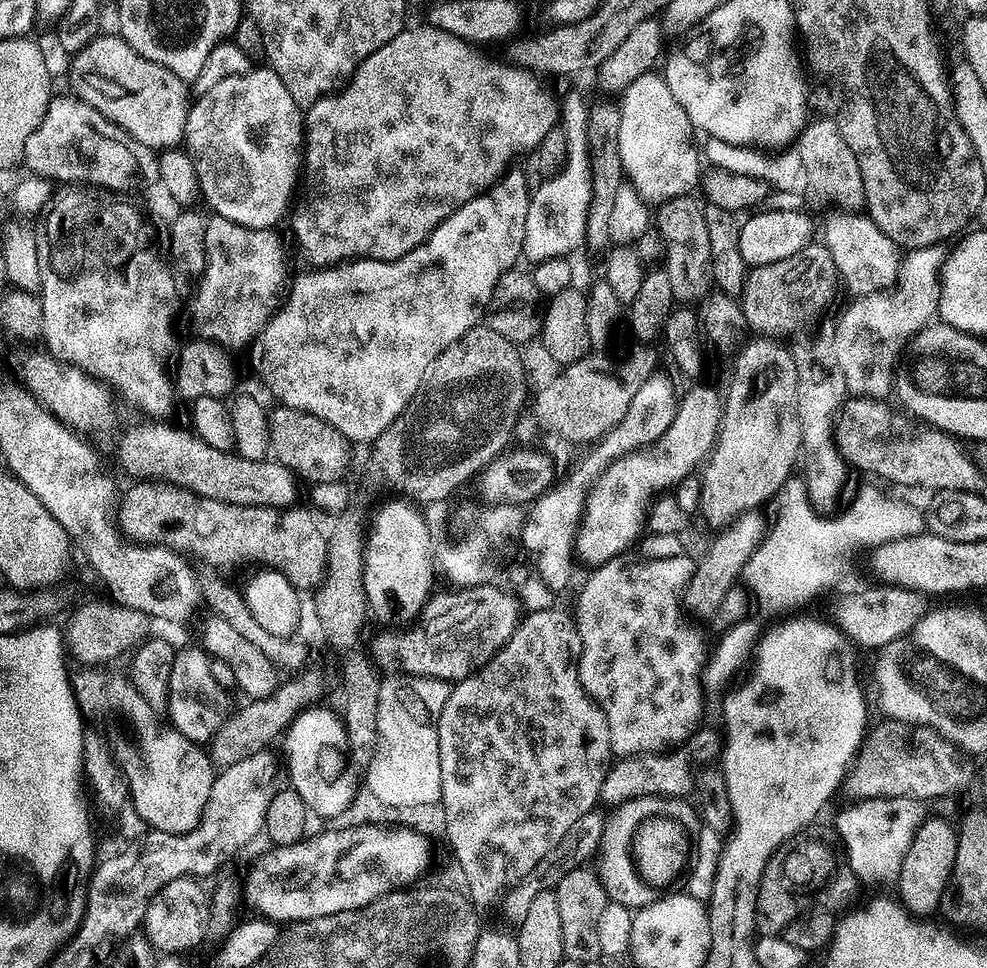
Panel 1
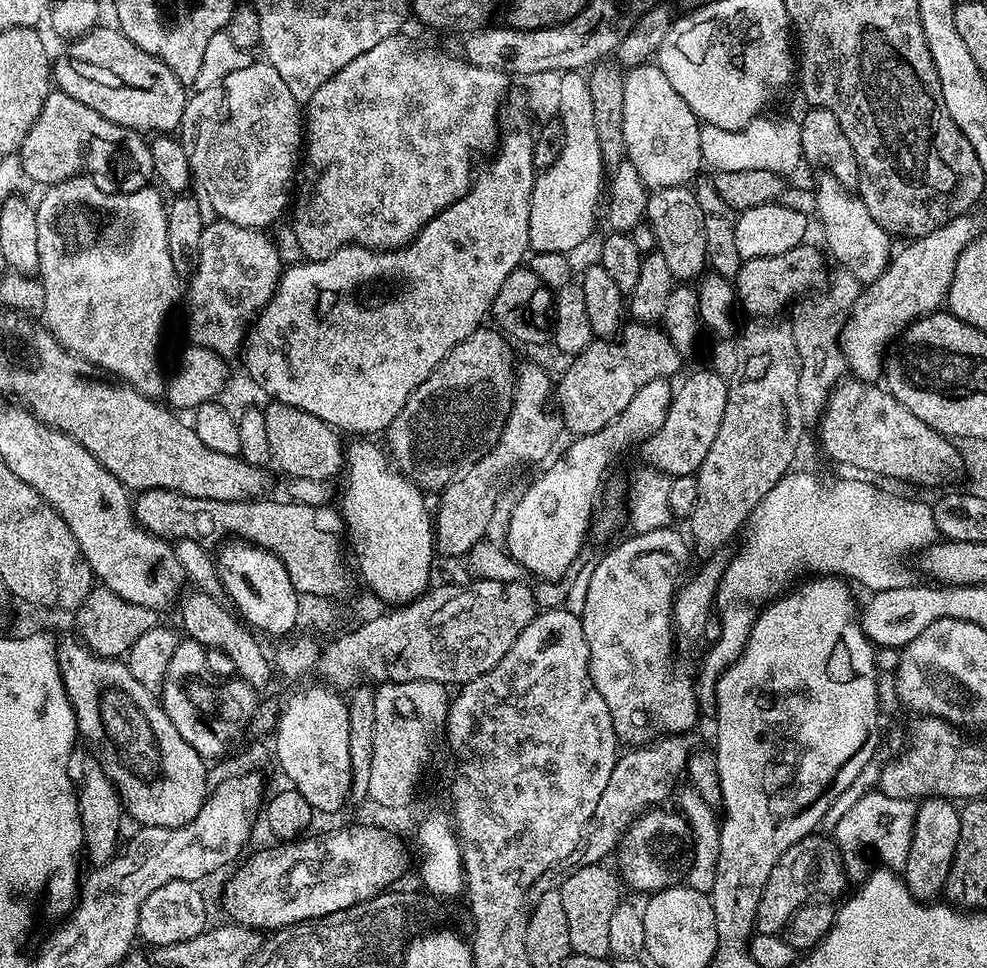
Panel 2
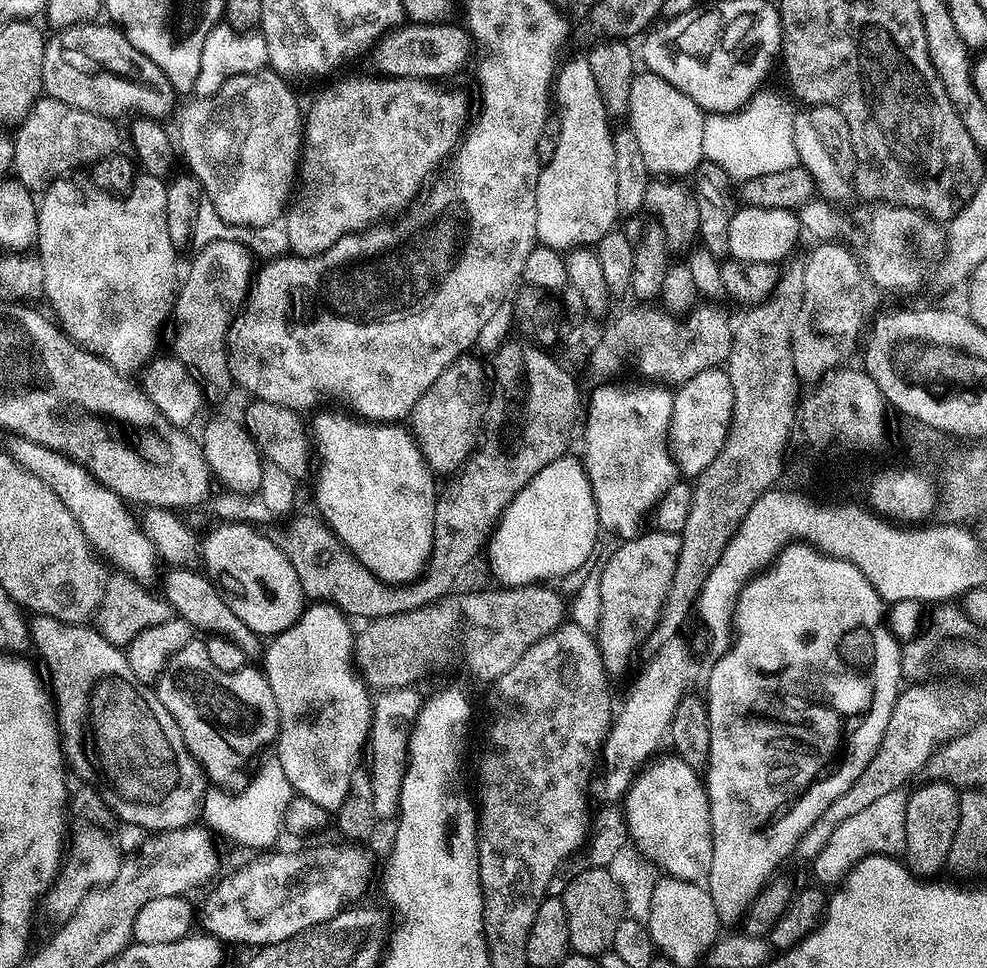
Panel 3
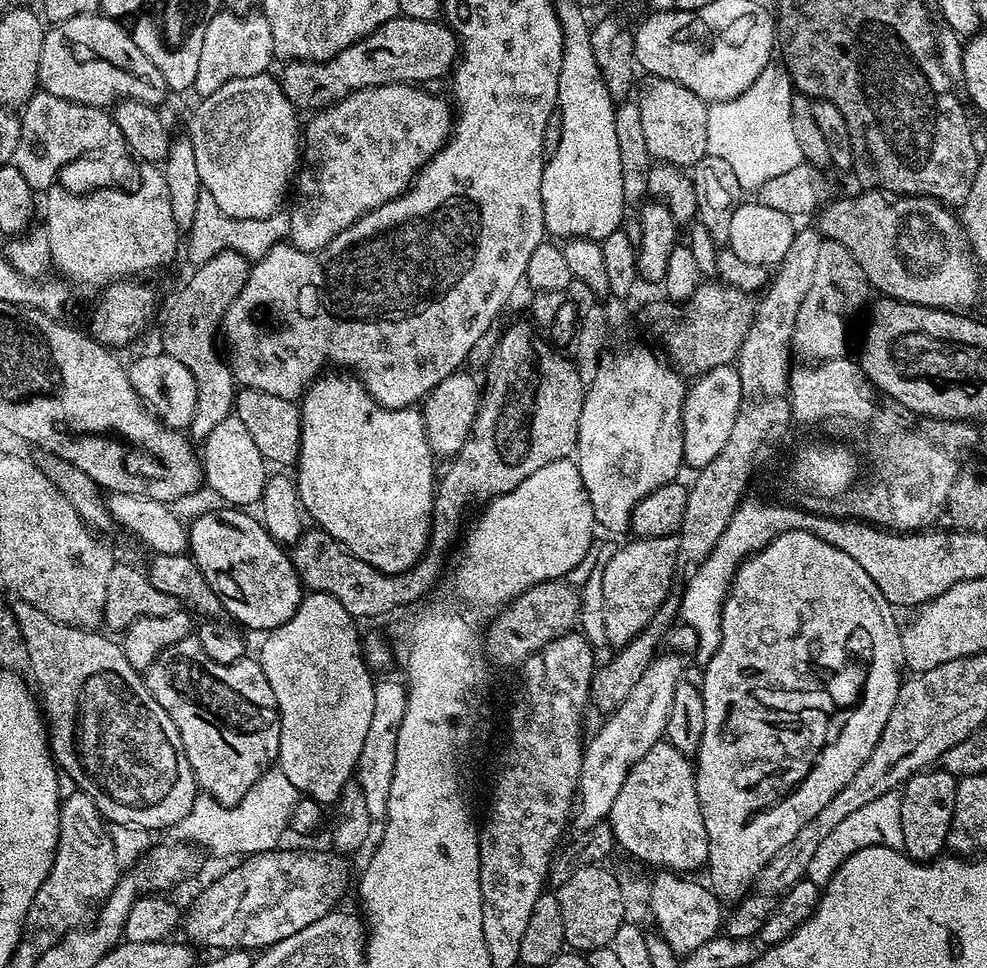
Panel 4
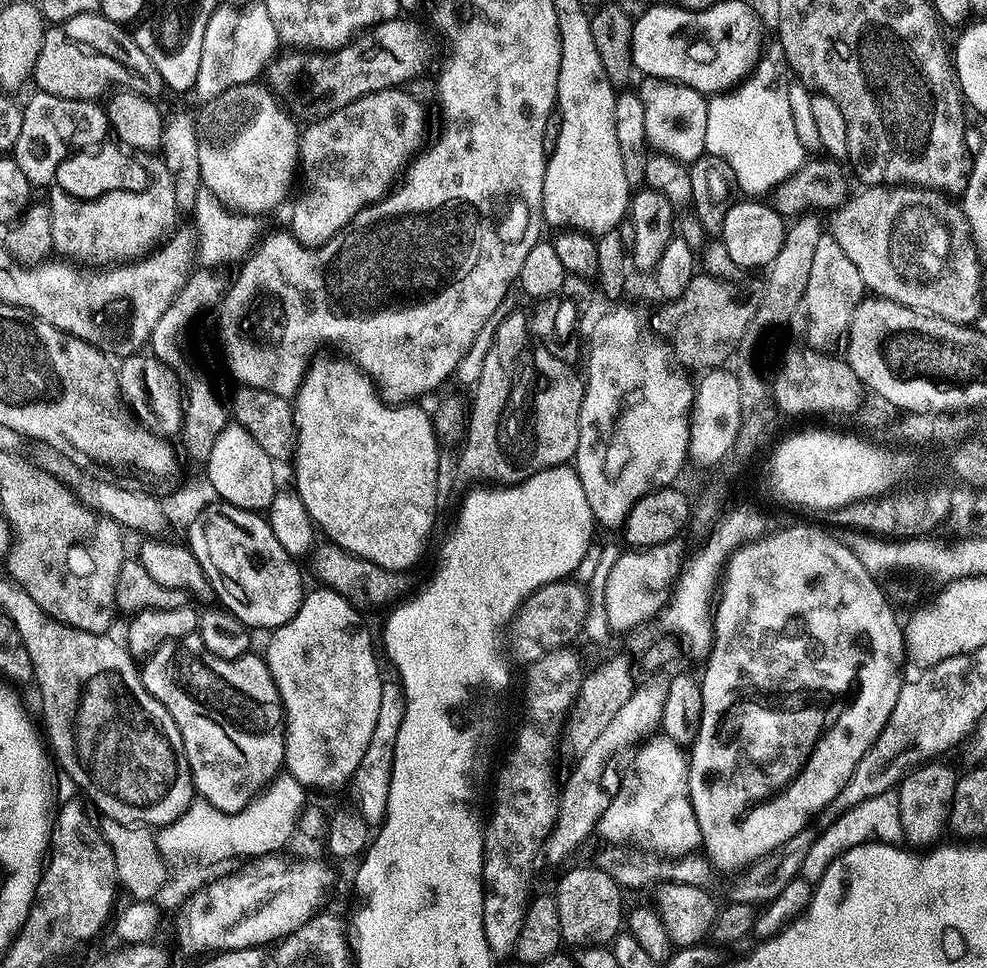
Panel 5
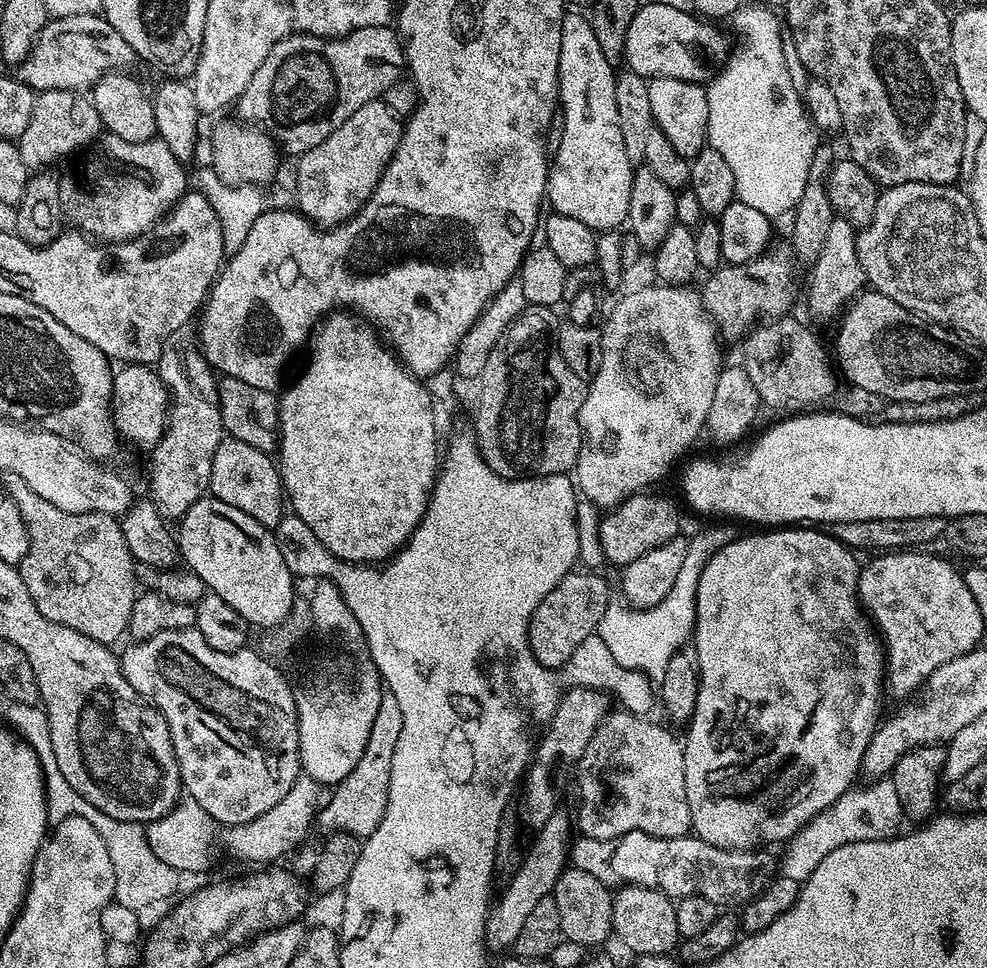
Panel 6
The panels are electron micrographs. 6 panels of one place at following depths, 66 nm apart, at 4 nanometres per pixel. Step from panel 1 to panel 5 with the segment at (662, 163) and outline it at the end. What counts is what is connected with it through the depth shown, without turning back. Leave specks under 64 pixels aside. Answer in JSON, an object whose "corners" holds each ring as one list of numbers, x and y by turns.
{"corners":[[648,78,643,82,645,84,639,85,638,91,646,106,646,138,649,145,685,162,697,160,705,155,708,117,708,100,705,93,685,84,675,84,673,80]]}

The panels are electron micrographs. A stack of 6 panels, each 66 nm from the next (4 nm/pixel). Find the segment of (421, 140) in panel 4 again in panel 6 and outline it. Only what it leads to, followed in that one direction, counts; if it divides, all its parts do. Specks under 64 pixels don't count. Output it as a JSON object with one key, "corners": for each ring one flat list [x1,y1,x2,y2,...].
{"corners":[[383,99,366,102,366,106,358,106,330,138,324,142,318,142,309,152,303,152,295,161,296,164,296,208,300,215,313,224,326,229,334,228,337,224,346,224,362,205,369,200,386,170,386,166,392,161,392,156,396,152,396,147,400,141,400,136,404,132,404,124,401,117,392,112,390,106]]}

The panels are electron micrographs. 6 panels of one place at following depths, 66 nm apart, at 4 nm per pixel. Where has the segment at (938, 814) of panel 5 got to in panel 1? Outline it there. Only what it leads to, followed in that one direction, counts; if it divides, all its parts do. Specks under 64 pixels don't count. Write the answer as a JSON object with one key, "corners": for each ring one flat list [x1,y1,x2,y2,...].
{"corners":[[929,815,918,826,914,838,910,842,910,850,906,850,906,858,902,858,902,866,898,877,900,884,899,903,907,912,916,918,932,918,940,912,940,903,944,897,946,886,954,870,954,854,958,854,957,829,952,828,940,816]]}

